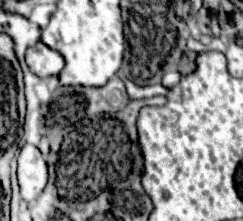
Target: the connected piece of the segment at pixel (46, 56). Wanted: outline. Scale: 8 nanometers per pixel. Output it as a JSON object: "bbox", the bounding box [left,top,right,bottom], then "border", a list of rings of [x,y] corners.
{"bbox":[25,42,63,76],"border":[[[37,42],[35,46],[27,48],[25,60],[31,72],[37,76],[55,76],[63,68],[63,56],[51,50],[49,46],[45,46],[43,42]]]}

